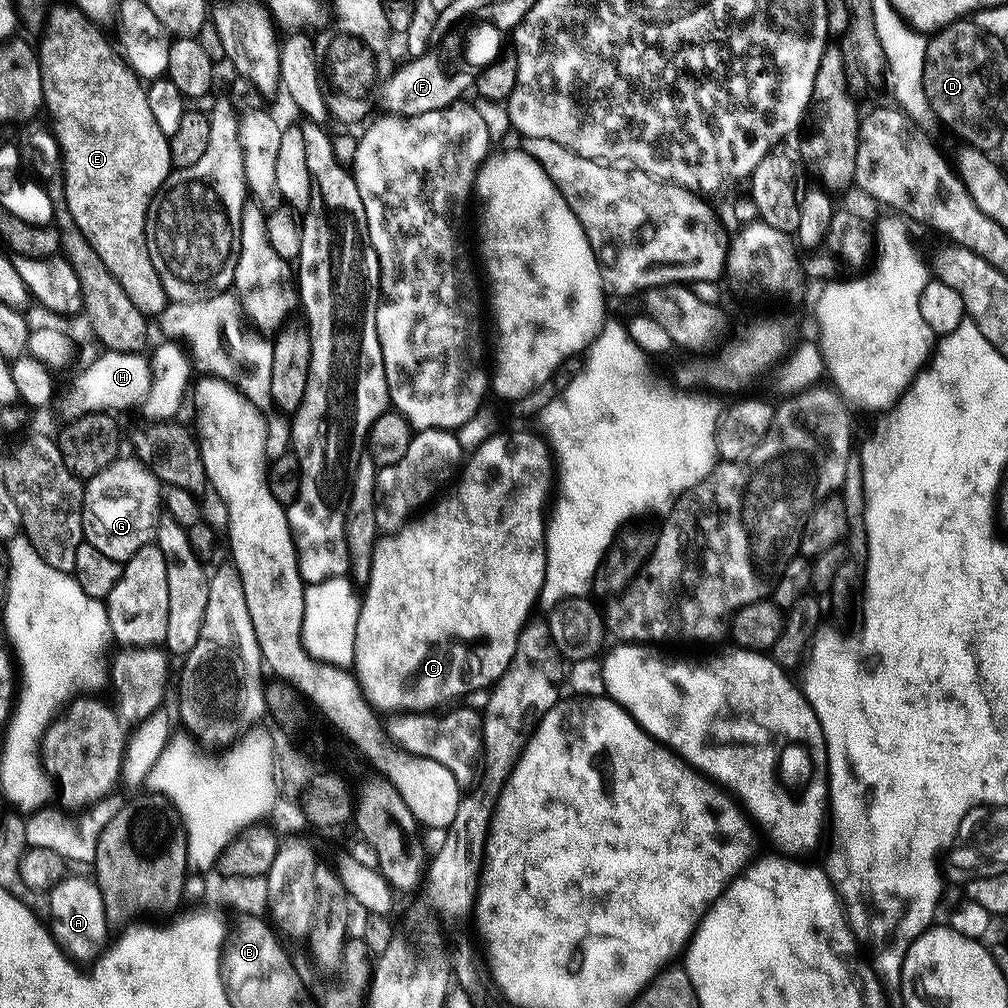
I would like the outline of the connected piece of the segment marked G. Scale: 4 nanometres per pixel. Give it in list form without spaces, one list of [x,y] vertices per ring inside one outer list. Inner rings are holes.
[[[113,459],[106,470],[87,477],[82,488],[82,519],[87,543],[108,558],[127,562],[138,550],[153,543],[162,515],[162,483],[145,461]]]

